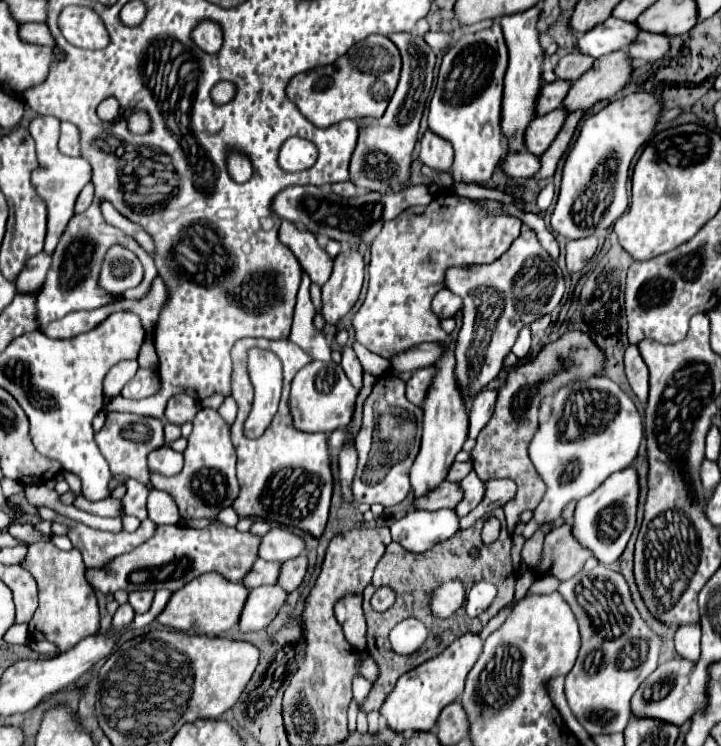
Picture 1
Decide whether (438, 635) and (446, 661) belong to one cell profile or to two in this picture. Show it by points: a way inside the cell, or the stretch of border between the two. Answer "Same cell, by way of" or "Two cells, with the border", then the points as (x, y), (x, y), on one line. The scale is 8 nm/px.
Two cells, with the border (408, 672), (440, 654), (451, 642), (460, 638), (463, 634), (468, 634), (469, 632), (479, 633)

